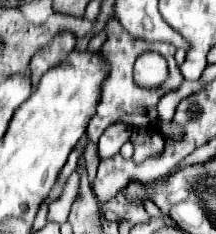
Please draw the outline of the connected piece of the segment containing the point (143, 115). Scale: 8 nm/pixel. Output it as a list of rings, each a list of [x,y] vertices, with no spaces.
[[[109,19],[107,23],[107,41],[105,45],[101,47],[101,53],[103,57],[111,63],[111,73],[107,75],[107,81],[103,83],[103,93],[101,93],[101,101],[97,103],[97,113],[95,117],[89,121],[89,127],[87,127],[87,135],[91,139],[91,143],[97,143],[103,129],[109,127],[111,123],[125,123],[129,127],[147,127],[149,123],[157,123],[157,107],[155,105],[149,105],[149,89],[143,89],[135,83],[133,79],[133,63],[135,63],[135,57],[147,53],[147,51],[155,51],[159,55],[163,55],[167,59],[167,65],[169,65],[169,77],[167,81],[161,85],[161,89],[155,89],[153,93],[165,93],[165,91],[173,91],[181,85],[183,77],[179,73],[179,67],[173,59],[175,55],[175,47],[169,45],[169,43],[149,43],[149,41],[143,41],[143,39],[135,39],[131,37],[121,25],[117,19]]]

